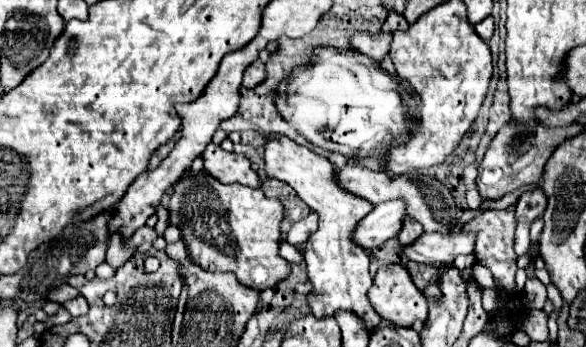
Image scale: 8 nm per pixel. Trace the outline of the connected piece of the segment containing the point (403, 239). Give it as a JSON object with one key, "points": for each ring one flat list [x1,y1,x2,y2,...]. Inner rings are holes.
{"points":[[404,217,402,221,402,229,398,233,398,239,402,245,410,245,410,241,414,241,414,237,422,235,422,225,418,221,414,221,412,217]]}

